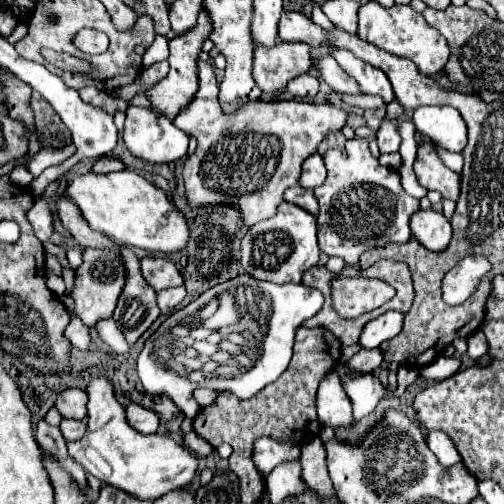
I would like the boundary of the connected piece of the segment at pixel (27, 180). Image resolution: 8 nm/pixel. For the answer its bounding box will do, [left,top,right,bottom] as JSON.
[10,164,33,189]

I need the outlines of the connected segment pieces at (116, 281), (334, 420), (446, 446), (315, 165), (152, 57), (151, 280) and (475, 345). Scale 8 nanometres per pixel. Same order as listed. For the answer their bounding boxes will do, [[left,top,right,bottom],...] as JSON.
[[60,248,126,328],[316,366,352,427],[428,430,460,466],[298,154,326,188],[142,36,168,68],[140,256,182,290],[468,330,488,360]]

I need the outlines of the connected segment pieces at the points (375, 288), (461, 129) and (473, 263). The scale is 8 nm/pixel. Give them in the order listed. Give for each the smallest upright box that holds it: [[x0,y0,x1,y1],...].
[[332,278,396,319],[414,106,466,152],[442,256,490,306]]

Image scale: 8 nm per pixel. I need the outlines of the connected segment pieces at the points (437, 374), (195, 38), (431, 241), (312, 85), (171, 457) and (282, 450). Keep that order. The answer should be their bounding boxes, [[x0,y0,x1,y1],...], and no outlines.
[[420,356,462,380],[146,12,206,118],[410,210,452,252],[286,74,320,98],[68,376,198,502],[254,438,300,478]]

